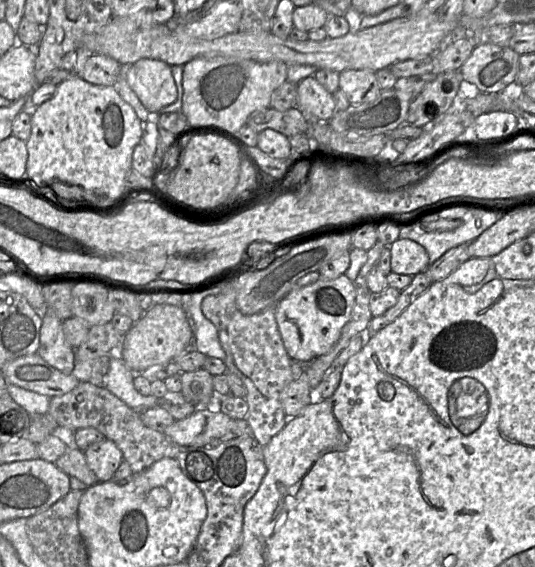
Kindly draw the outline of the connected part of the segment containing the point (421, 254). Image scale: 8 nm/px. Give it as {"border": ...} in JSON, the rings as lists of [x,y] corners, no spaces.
{"border":[[[398,238],[389,248],[393,273],[414,276],[430,265],[426,249],[413,240]]]}

